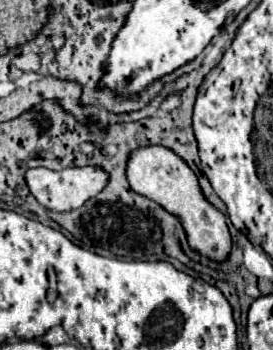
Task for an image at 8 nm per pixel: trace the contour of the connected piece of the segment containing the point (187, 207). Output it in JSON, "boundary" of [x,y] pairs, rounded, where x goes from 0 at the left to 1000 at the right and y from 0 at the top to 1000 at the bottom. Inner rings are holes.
{"boundary":[[[553,414],[502,426],[473,443],[465,471],[465,517],[487,546],[509,557],[575,574],[604,603],[648,614],[685,660],[692,700],[736,729],[817,746],[846,717],[846,671],[810,603],[795,603],[736,551],[714,494],[678,471],[663,449],[648,449],[626,426],[590,414]]]}

